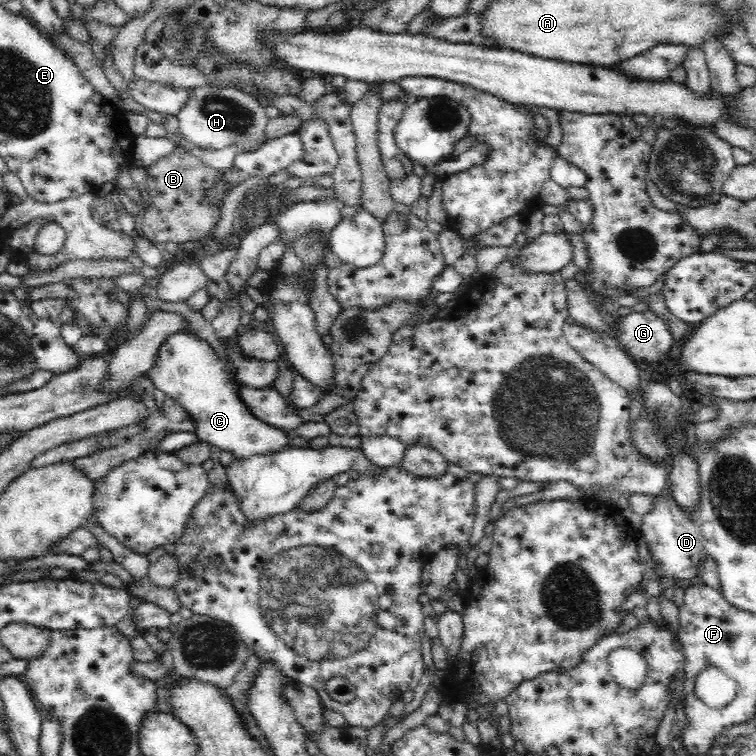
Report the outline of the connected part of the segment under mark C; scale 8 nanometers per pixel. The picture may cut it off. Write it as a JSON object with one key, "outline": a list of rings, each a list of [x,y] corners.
{"outline":[[[178,331],[164,340],[158,347],[153,365],[147,370],[146,374],[154,387],[183,406],[186,413],[192,418],[198,440],[209,442],[211,446],[218,448],[221,453],[228,453],[236,460],[250,458],[254,455],[272,455],[280,452],[282,448],[291,447],[290,436],[277,430],[276,427],[261,422],[251,414],[248,406],[245,406],[241,401],[241,394],[238,393],[237,375],[232,372],[226,361],[218,357],[208,341]]]}

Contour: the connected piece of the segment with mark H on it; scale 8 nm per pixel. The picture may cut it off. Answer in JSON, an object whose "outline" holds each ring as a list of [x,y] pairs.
{"outline":[[[208,85],[187,89],[187,101],[175,115],[179,120],[178,132],[193,144],[220,150],[235,141],[240,150],[252,152],[264,144],[263,128],[268,122],[264,109],[254,98],[232,86]]]}

